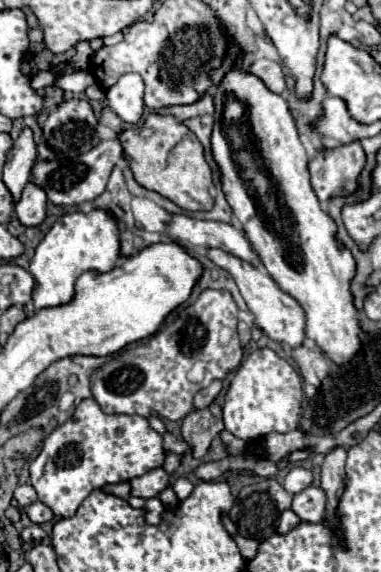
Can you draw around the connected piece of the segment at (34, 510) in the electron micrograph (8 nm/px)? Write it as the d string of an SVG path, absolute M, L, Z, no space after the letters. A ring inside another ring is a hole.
M42 502L30 504L30 506L26 508L26 514L28 514L28 518L30 518L34 524L44 524L44 522L50 522L50 520L54 518L52 510L50 510L46 504L42 504Z

